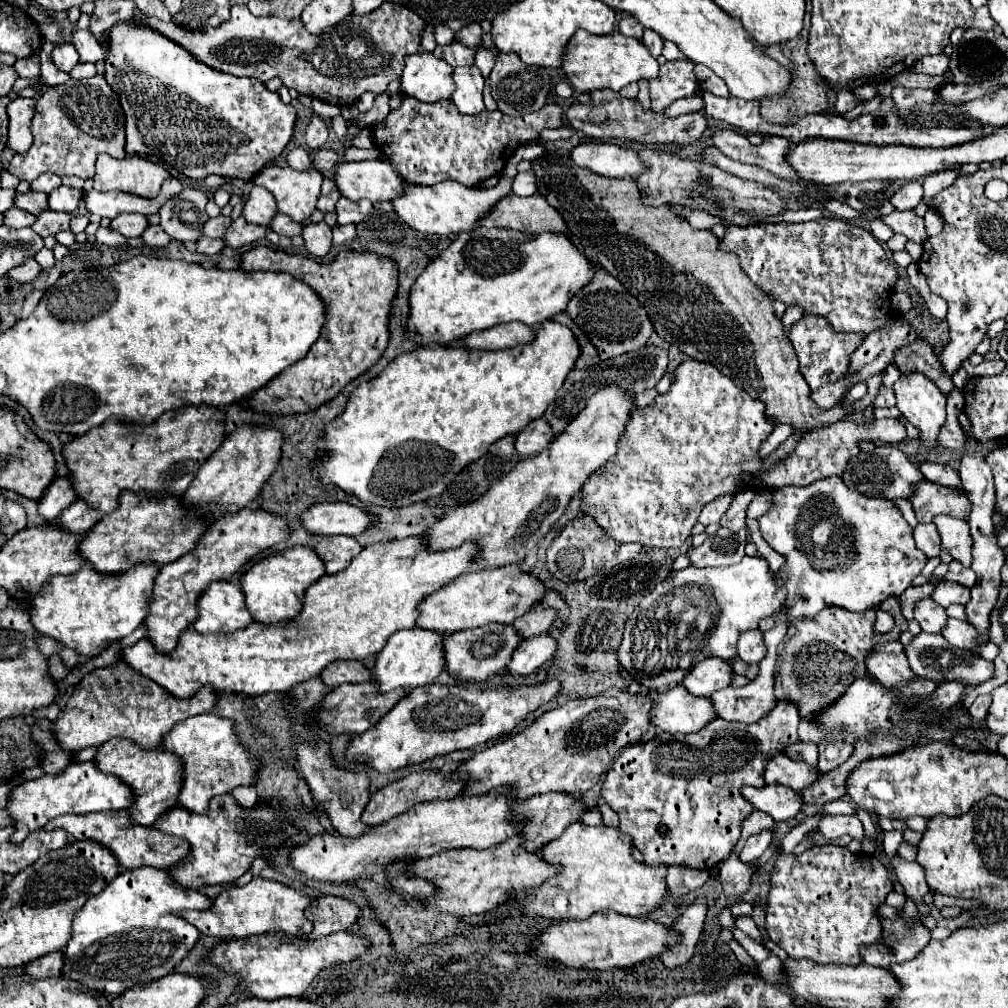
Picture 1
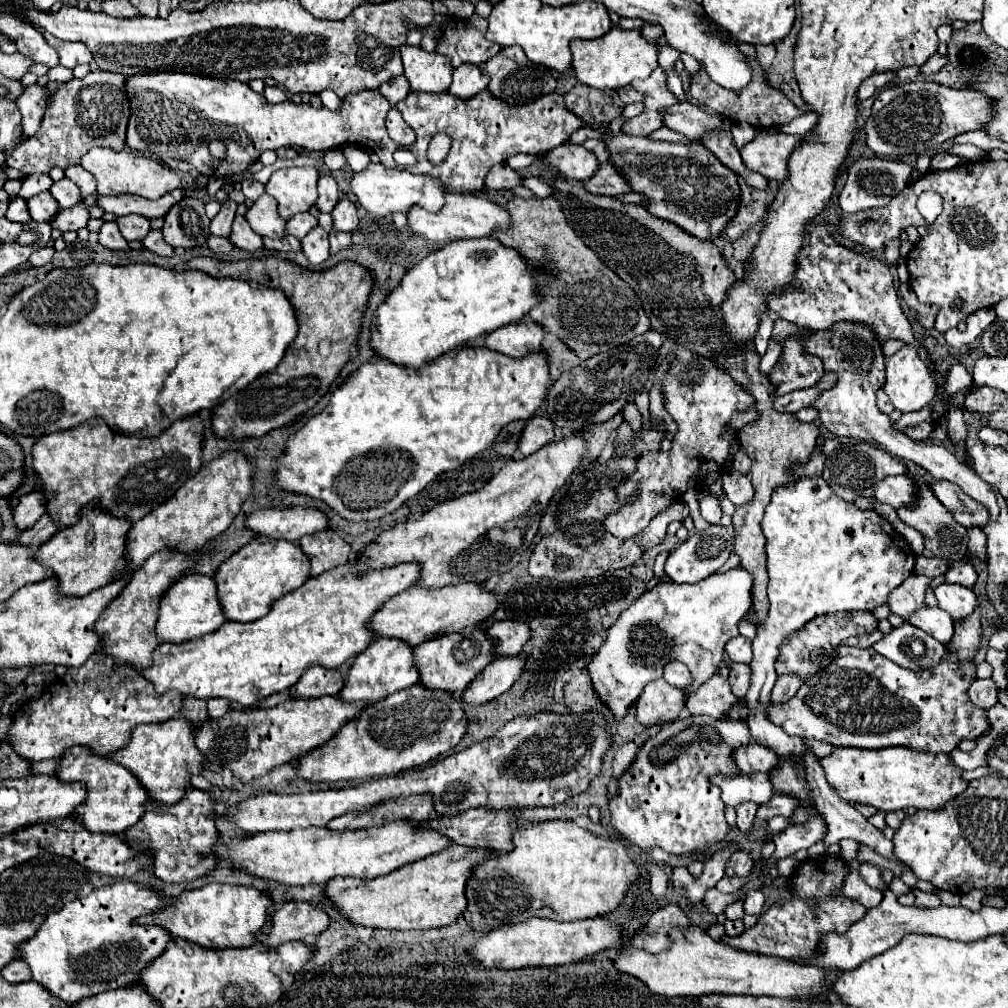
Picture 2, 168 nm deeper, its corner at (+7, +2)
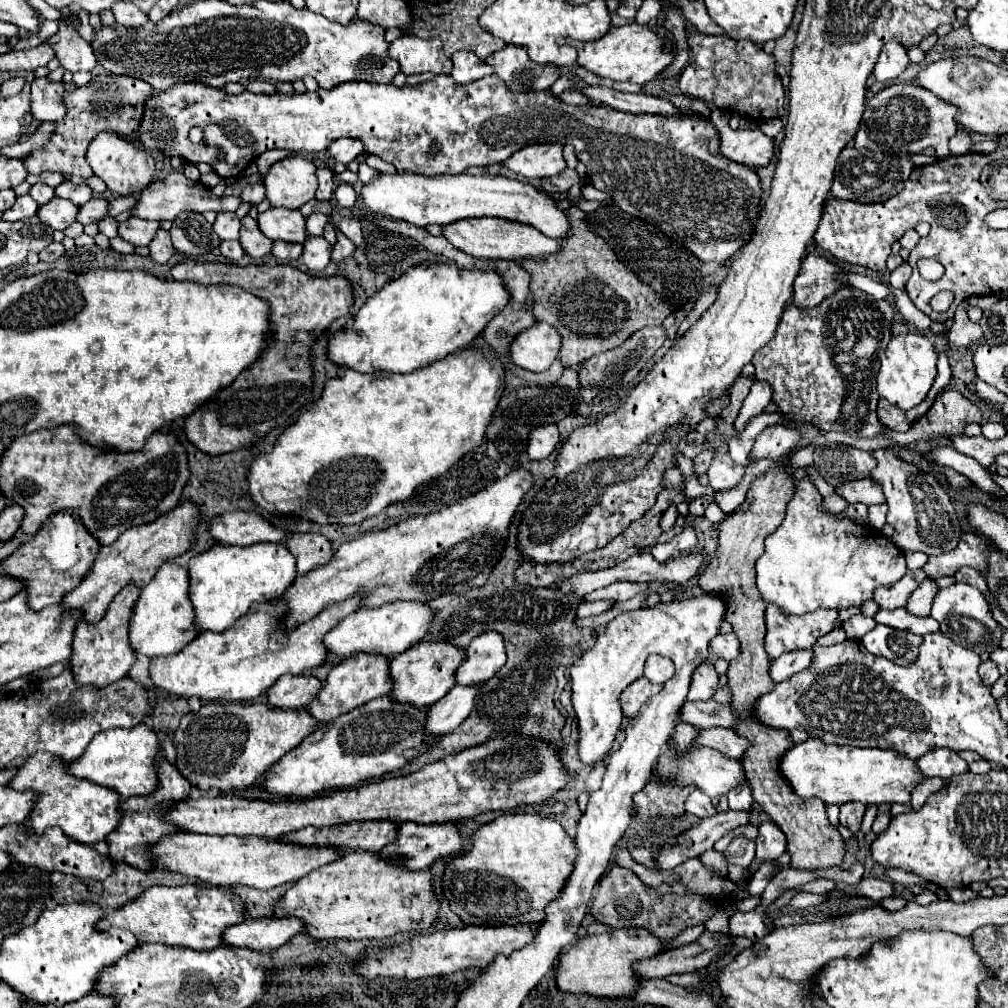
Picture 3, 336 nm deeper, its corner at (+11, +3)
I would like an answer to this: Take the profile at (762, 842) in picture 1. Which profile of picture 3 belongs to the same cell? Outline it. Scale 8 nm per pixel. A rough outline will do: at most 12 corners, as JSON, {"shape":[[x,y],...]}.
{"shape":[[748,784],[728,794],[730,810],[750,810]]}

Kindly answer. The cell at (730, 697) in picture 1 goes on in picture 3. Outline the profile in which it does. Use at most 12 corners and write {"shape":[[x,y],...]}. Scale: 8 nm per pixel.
{"shape":[[712,662],[692,676],[688,700],[710,700],[718,688]]}

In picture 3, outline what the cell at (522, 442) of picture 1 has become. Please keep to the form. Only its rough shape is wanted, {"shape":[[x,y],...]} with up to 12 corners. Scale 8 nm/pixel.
{"shape":[[554,424],[538,426],[528,436],[528,456],[548,458],[560,434]]}

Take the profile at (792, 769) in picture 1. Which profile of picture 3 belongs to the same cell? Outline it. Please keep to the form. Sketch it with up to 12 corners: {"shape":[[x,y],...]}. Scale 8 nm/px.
{"shape":[[728,728],[700,730],[696,742],[742,760],[752,746]]}

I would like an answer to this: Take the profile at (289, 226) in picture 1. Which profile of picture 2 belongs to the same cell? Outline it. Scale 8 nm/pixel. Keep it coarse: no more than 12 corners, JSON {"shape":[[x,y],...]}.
{"shape":[[310,213],[294,215],[286,233],[304,239],[318,227],[318,219]]}

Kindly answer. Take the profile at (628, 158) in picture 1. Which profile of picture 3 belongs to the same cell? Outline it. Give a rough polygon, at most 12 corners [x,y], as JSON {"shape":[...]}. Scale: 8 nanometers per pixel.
{"shape":[[534,144],[514,152],[506,168],[536,180],[562,174],[560,144]]}

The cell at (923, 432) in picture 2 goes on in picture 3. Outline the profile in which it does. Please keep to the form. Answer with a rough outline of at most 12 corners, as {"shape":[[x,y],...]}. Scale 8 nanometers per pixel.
{"shape":[[880,398],[878,416],[890,430],[906,432],[912,426],[900,408]]}

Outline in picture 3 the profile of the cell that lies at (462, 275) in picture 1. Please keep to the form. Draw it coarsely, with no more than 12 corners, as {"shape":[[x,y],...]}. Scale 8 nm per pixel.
{"shape":[[422,262],[336,332],[358,372],[466,348],[510,298],[498,270]]}

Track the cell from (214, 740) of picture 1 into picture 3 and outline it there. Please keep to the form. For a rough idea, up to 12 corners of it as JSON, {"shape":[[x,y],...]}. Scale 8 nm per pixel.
{"shape":[[152,726],[104,730],[68,770],[148,796],[162,742]]}

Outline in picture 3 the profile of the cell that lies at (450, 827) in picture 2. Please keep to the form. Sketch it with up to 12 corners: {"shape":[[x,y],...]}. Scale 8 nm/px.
{"shape":[[404,822],[384,850],[414,870],[462,854],[454,822]]}

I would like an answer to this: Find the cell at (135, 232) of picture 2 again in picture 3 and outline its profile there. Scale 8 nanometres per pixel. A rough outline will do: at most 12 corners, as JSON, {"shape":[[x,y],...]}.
{"shape":[[128,218],[118,236],[134,246],[148,246],[160,222]]}

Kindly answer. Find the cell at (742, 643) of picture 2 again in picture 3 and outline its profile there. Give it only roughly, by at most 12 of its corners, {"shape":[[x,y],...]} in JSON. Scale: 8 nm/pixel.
{"shape":[[734,632],[712,638],[716,658],[740,656],[740,640]]}

